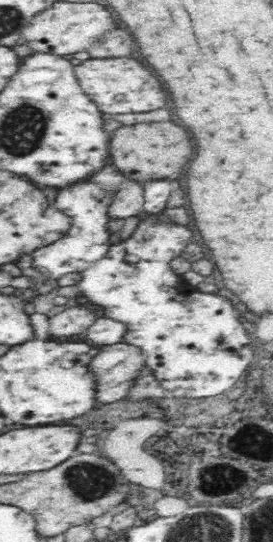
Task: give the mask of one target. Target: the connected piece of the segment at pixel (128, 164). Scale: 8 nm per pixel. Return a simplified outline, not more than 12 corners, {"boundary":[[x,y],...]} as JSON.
{"boundary":[[180,124],[122,126],[114,164],[136,182],[176,176],[192,140]]}

